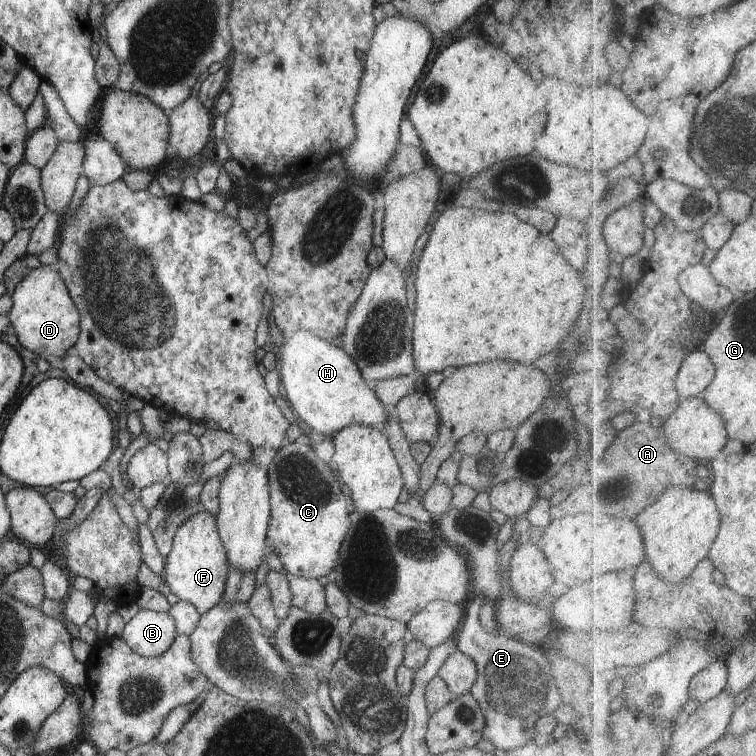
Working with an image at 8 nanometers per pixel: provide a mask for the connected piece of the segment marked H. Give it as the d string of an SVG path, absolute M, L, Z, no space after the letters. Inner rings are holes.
M297 331L290 339L284 340L281 347L282 364L280 381L282 395L287 400L296 418L303 420L314 432L331 435L351 425L367 425L374 428L384 427L388 416L393 411L384 406L378 396L366 385L354 360L341 348L333 346L325 339L317 338L311 333Z

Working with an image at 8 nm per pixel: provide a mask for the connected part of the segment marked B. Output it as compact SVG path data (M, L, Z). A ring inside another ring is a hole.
M140 609L126 624L121 638L130 649L142 657L158 657L177 638L174 620L168 613Z

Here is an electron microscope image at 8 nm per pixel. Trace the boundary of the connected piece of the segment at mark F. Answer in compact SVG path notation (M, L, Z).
M210 478L204 484L200 494L200 503L205 511L194 514L178 528L173 539L173 548L166 556L167 562L163 574L171 593L180 601L192 604L200 616L221 602L230 570L226 550L222 545L215 520L215 515L219 512L220 486L221 480L218 478Z

